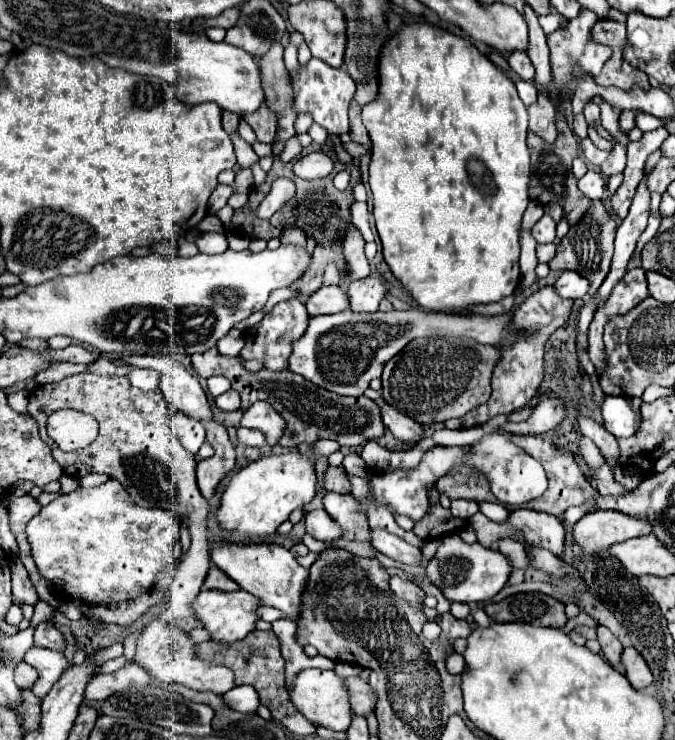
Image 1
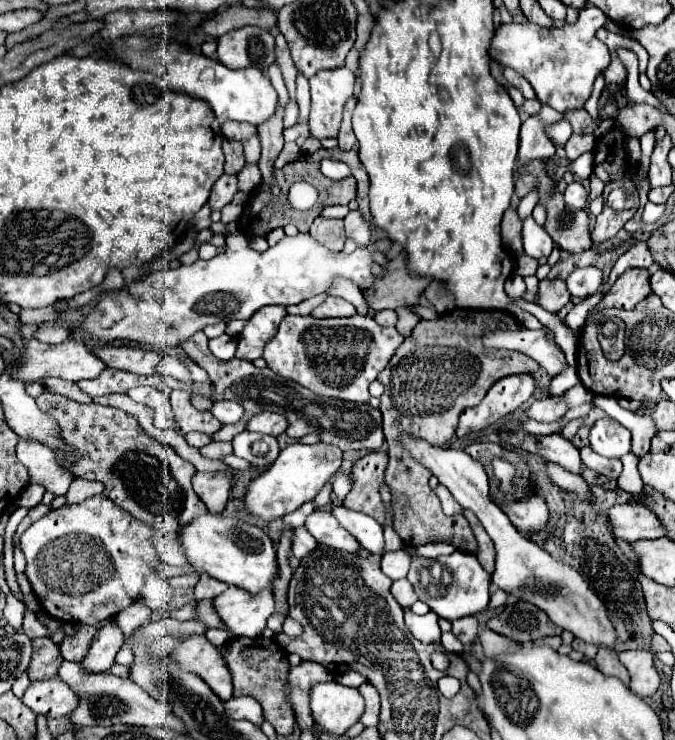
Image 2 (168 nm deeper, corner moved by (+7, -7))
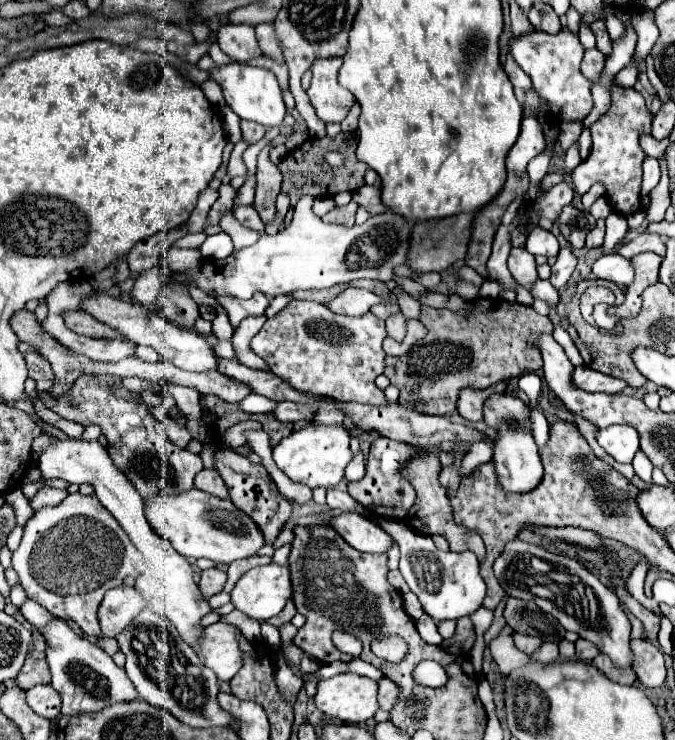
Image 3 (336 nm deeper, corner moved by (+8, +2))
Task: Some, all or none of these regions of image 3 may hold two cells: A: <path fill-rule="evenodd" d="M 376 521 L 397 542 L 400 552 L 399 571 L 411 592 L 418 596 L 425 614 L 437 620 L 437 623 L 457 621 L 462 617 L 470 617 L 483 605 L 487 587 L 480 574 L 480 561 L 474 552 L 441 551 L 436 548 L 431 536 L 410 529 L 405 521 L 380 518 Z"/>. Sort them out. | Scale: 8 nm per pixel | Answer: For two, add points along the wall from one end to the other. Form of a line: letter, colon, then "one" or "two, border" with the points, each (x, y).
A: one

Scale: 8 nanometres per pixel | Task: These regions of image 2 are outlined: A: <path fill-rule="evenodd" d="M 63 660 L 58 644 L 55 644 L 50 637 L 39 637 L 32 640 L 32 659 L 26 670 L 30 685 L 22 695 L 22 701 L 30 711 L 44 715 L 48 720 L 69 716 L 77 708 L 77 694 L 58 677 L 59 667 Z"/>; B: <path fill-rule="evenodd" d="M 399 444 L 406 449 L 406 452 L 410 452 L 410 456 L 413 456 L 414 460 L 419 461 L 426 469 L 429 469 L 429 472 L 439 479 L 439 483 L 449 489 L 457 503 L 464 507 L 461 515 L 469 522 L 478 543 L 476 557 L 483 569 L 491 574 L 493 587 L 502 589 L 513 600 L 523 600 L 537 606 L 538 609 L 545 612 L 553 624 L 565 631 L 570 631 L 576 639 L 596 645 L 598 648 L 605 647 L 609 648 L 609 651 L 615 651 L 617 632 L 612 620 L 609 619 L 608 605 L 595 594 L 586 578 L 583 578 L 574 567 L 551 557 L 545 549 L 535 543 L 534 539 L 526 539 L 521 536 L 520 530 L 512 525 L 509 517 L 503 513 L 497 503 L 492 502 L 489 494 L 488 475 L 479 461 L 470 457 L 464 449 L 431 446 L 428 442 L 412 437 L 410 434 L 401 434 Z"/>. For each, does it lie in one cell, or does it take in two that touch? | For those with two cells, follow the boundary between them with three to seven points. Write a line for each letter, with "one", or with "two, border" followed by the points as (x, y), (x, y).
A: two, border (57, 676), (52, 676), (45, 680), (32, 680), (30, 682)
B: two, border (464, 508), (468, 508), (476, 516), (476, 519), (493, 543), (495, 559), (491, 574)

